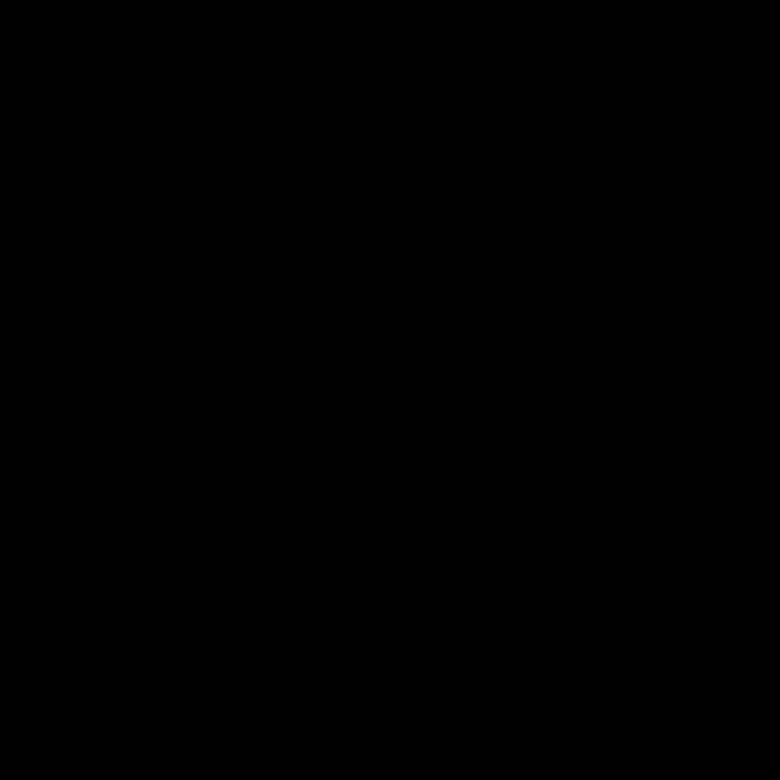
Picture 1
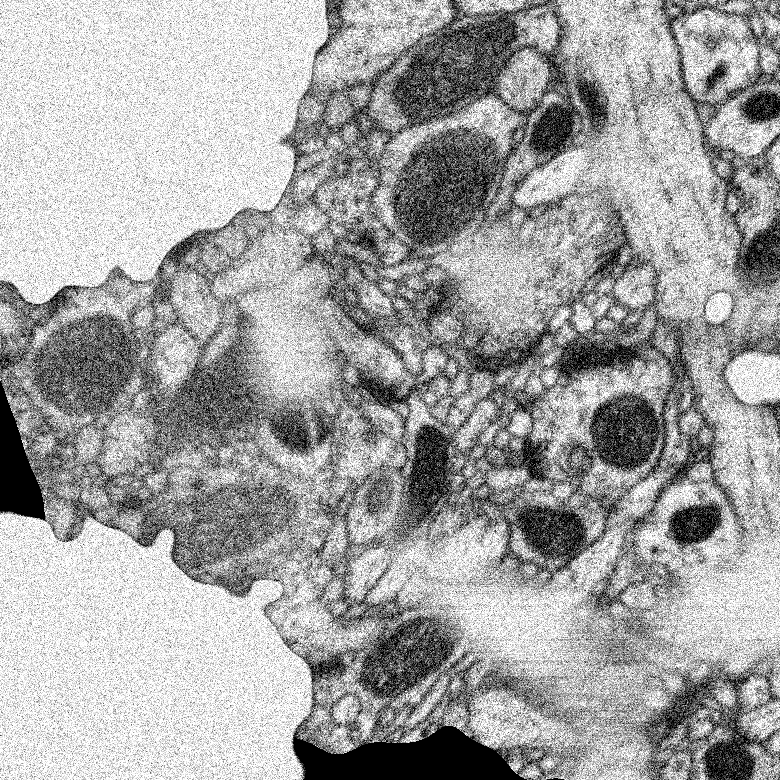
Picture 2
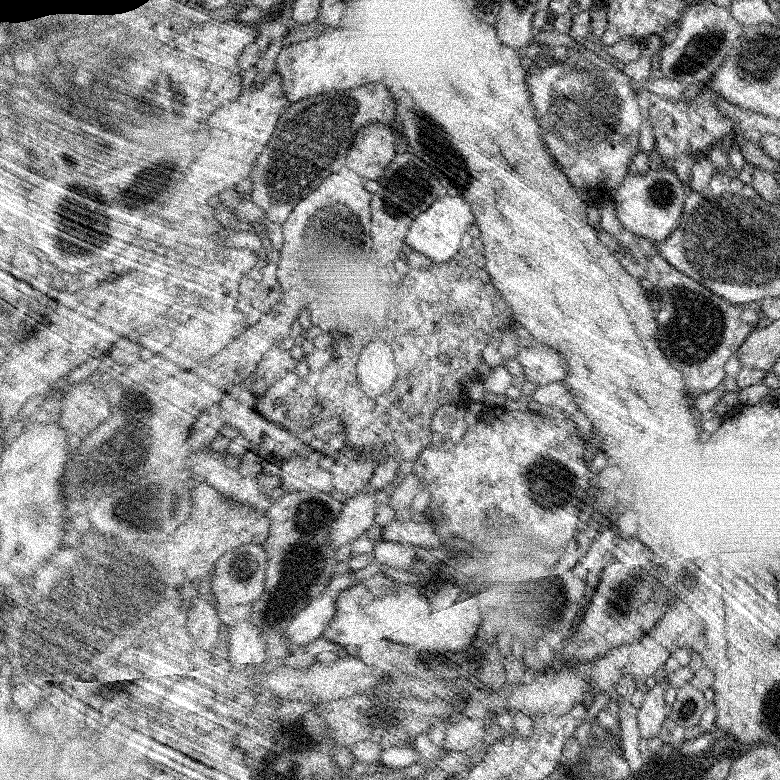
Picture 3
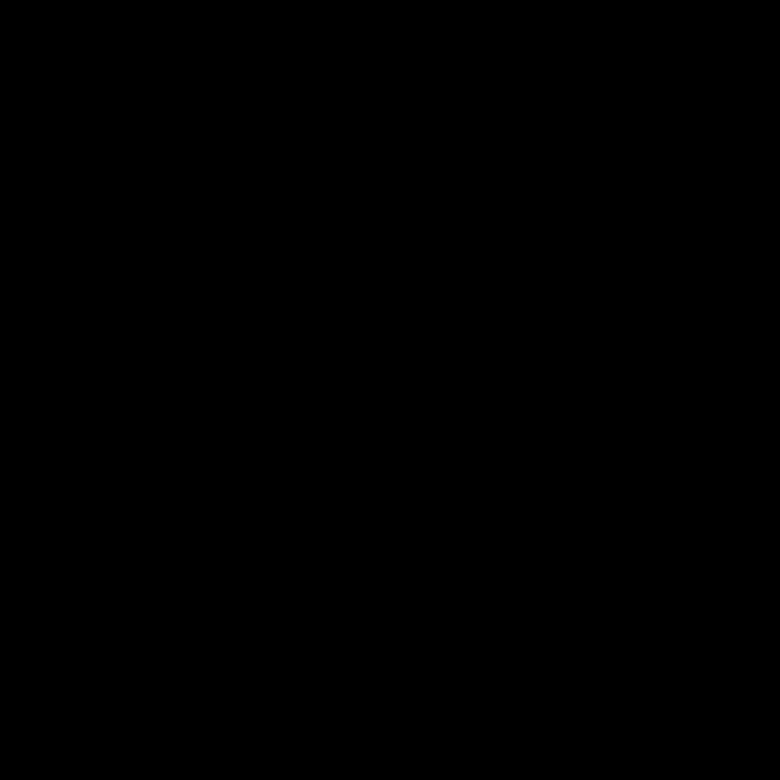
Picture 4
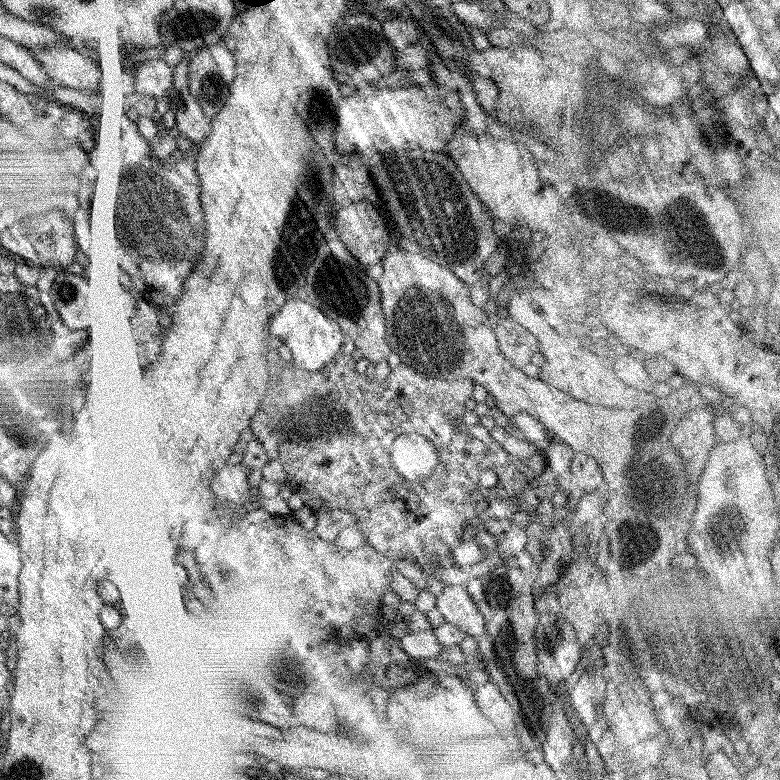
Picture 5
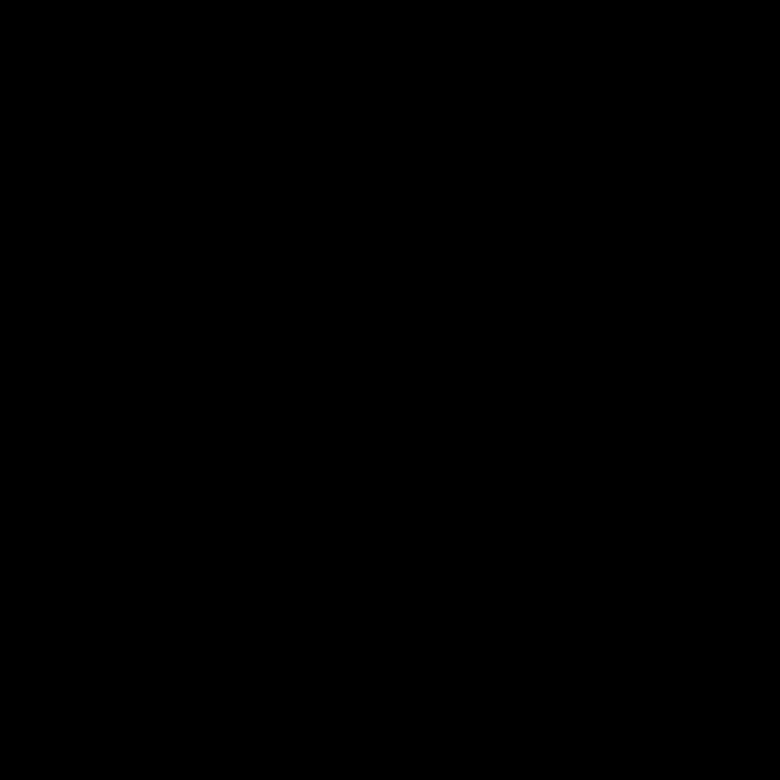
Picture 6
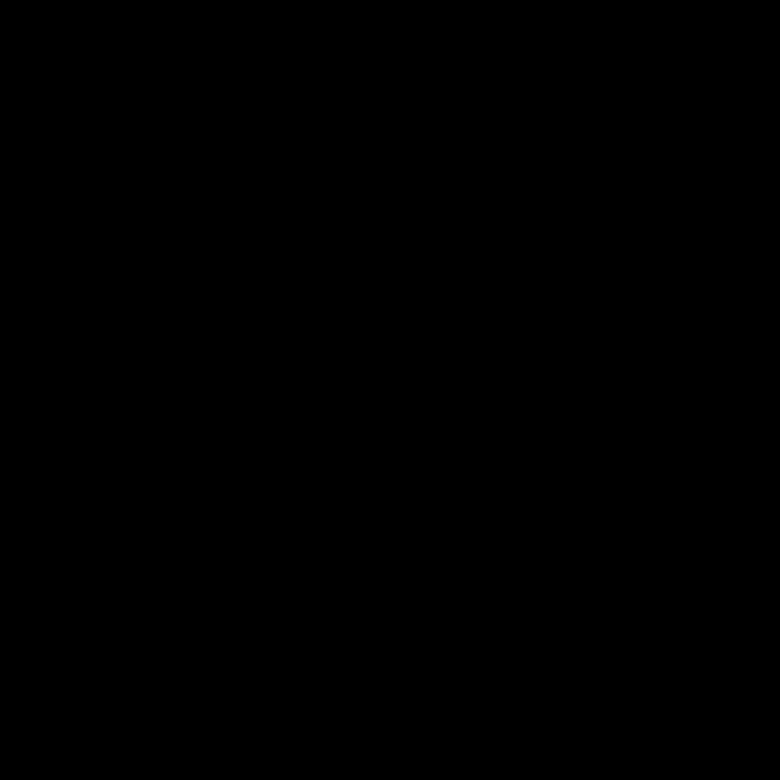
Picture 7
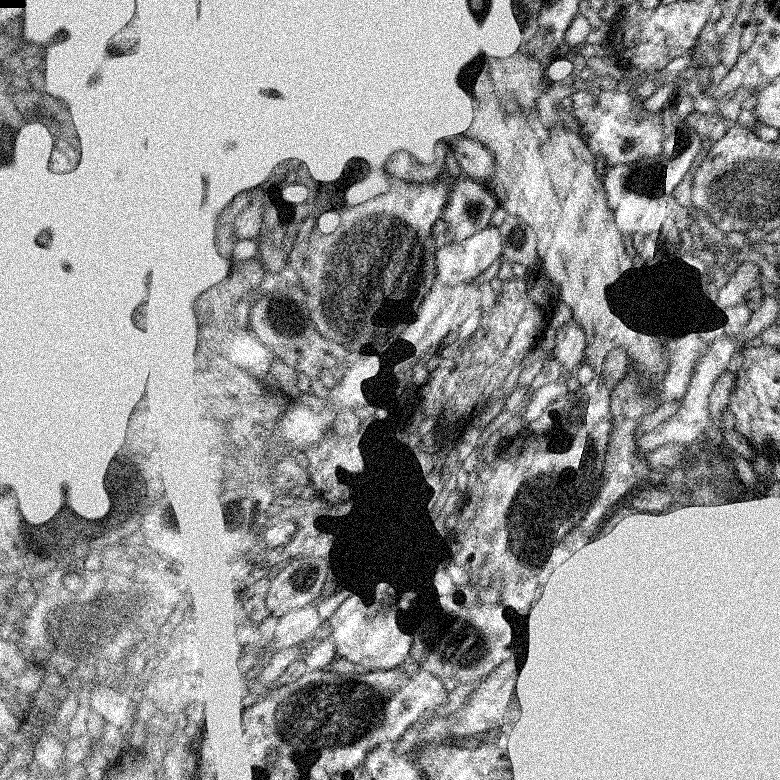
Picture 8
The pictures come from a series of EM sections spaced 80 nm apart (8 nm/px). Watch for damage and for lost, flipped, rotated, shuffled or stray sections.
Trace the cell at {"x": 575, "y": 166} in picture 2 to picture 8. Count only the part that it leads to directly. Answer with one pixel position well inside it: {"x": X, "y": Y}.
{"x": 460, "y": 263}

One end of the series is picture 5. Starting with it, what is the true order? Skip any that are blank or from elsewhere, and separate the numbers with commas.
5, 3, 2, 8

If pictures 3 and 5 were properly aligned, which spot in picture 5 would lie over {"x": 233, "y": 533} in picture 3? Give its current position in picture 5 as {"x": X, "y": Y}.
{"x": 559, "y": 593}

